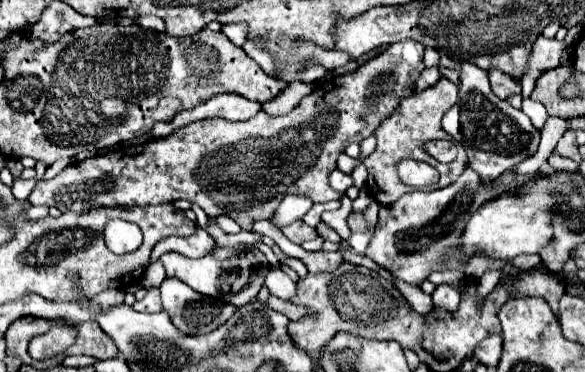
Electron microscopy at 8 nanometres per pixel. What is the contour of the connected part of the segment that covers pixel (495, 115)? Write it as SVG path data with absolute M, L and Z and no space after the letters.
M462 63L460 67L460 95L456 105L442 117L442 127L456 141L462 139L468 153L468 167L488 181L534 155L540 143L540 131L532 125L532 121L508 101L498 99L490 89L488 71L472 63Z

